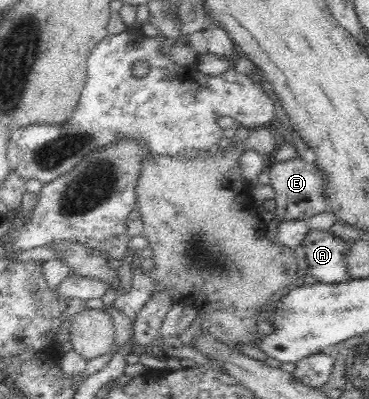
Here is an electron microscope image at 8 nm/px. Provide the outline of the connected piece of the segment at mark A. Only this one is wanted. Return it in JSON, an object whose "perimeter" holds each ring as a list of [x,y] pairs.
{"perimeter":[[[312,229],[295,249],[299,270],[316,277],[321,284],[341,284],[351,280],[347,254],[351,240],[344,240],[330,229]]]}

